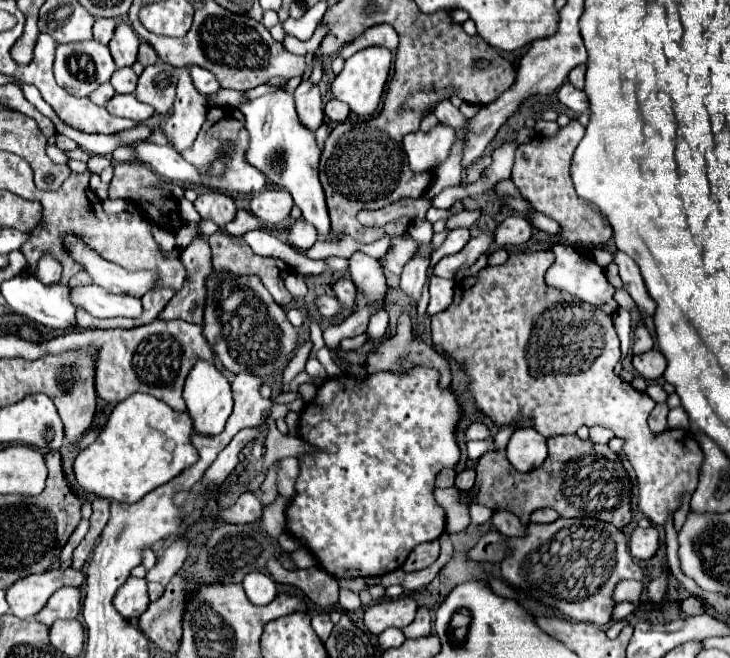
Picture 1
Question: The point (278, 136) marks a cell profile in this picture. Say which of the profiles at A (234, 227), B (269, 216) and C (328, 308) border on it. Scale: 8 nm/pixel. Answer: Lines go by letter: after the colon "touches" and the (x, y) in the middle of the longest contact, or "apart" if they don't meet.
A: apart
B: touches (285, 190)
C: apart

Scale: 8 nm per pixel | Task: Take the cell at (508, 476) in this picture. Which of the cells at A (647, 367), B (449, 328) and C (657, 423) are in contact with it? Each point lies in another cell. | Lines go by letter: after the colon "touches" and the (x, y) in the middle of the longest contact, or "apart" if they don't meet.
A: apart
B: touches (561, 435)
C: apart

